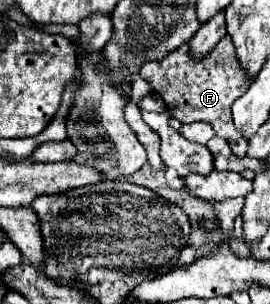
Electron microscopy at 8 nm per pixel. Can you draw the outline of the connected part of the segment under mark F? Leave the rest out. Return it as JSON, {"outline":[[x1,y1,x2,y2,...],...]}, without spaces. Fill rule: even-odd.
{"outline":[[228,34,216,44,214,52,210,52,210,56,206,56,206,60,198,60,198,64,194,64,194,60,190,60,190,48,186,48,186,44,182,44,182,48,170,52,170,56,166,56,162,60,146,62,140,68,140,76,154,88,154,92,164,100,168,112,182,124,206,122,212,126,216,136,220,136,224,140,242,138,242,132,238,132,234,128,230,108,232,108,232,102,246,92,246,88,250,86,252,80,250,80,248,72,238,64,238,58,234,52,234,42,230,40]]}

